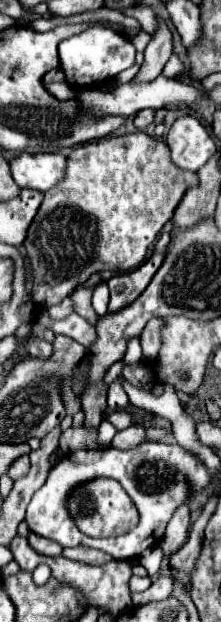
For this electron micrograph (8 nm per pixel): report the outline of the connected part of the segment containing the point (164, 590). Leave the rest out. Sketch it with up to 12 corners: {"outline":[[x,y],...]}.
{"outline":[[157,576],[149,590],[133,594],[133,604],[165,600],[173,590],[171,576]]}

